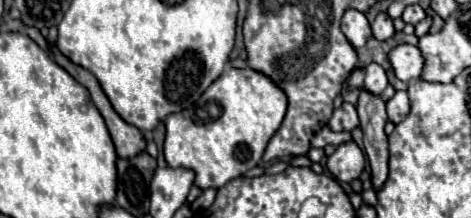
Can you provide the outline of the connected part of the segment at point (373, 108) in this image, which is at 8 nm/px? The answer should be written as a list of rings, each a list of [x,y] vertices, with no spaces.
[[[360,90],[360,100],[356,108],[360,128],[364,132],[364,150],[372,166],[372,184],[374,190],[380,190],[384,178],[388,178],[388,138],[384,132],[384,124],[388,122],[386,104],[380,96]]]

